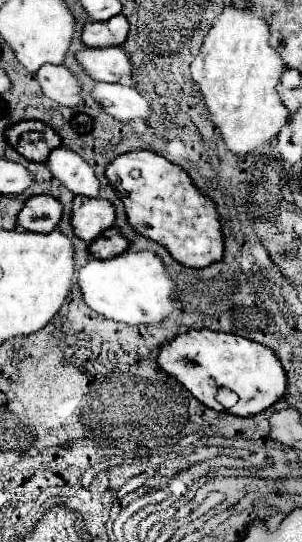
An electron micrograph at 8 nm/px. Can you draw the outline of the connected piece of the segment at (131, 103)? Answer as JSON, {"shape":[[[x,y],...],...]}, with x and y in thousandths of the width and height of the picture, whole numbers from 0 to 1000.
{"shape":[[[321,151],[301,166],[308,185],[381,221],[427,225],[440,218],[487,218],[500,199],[487,185],[440,159]]]}

